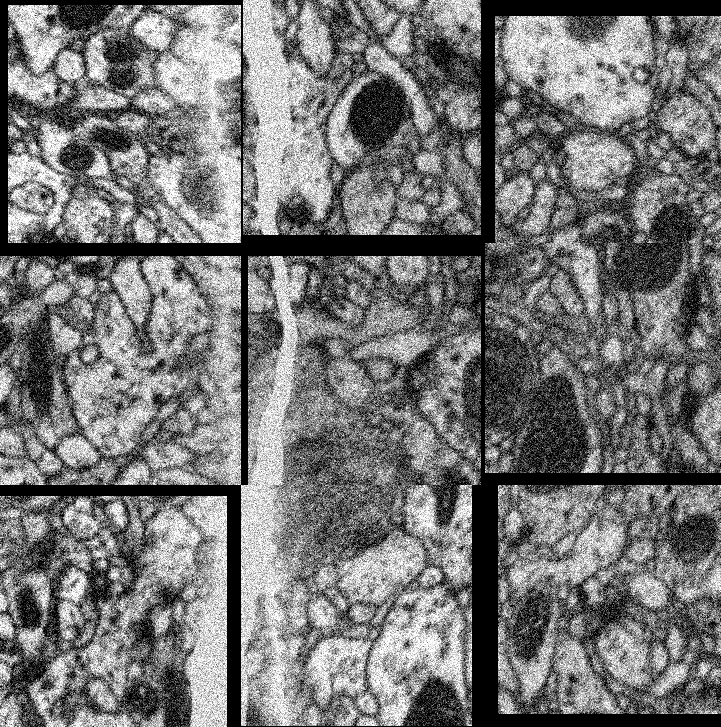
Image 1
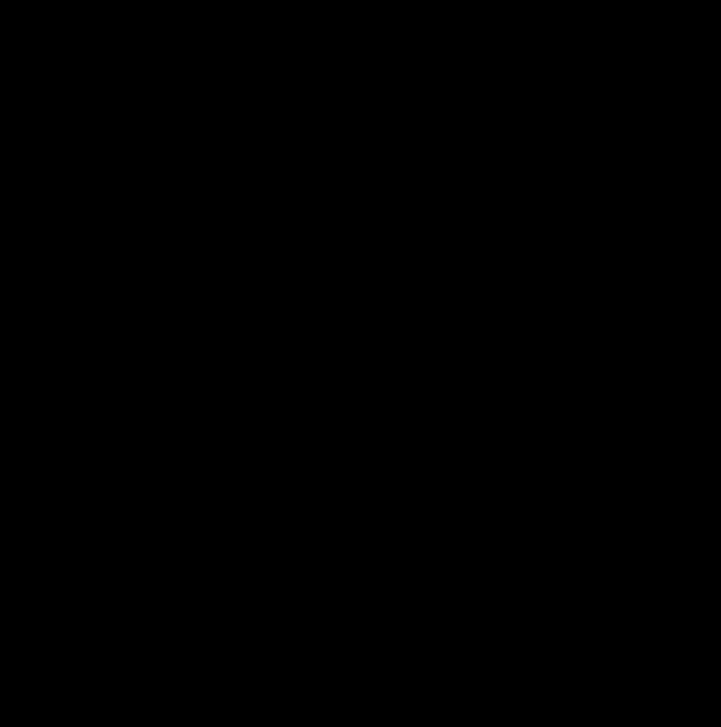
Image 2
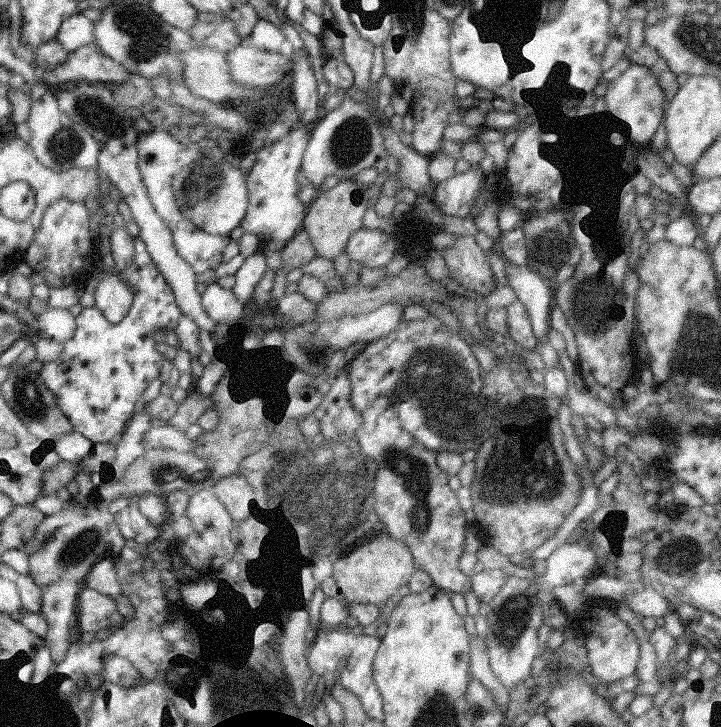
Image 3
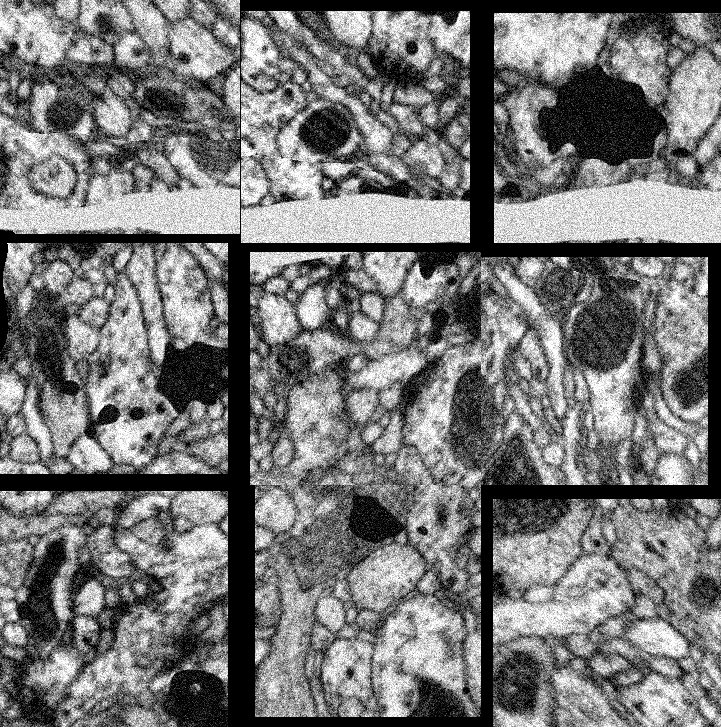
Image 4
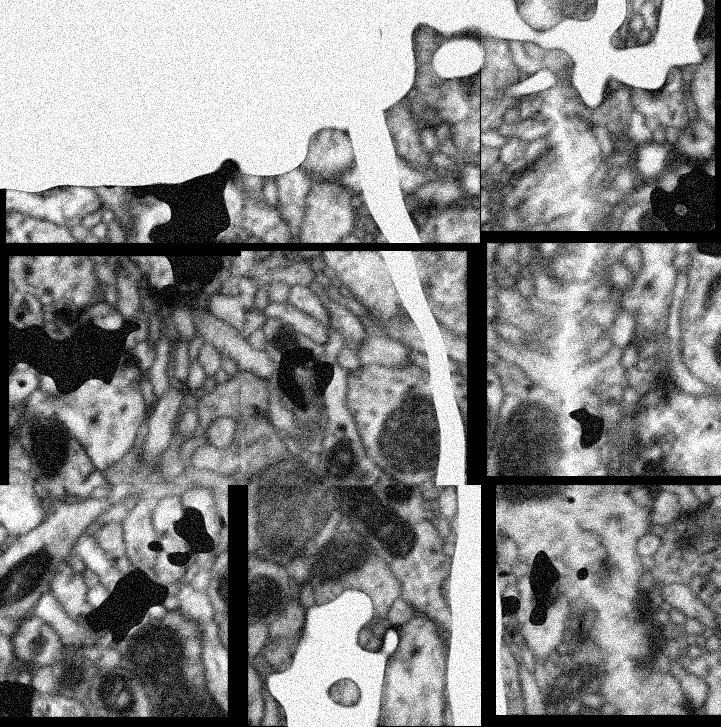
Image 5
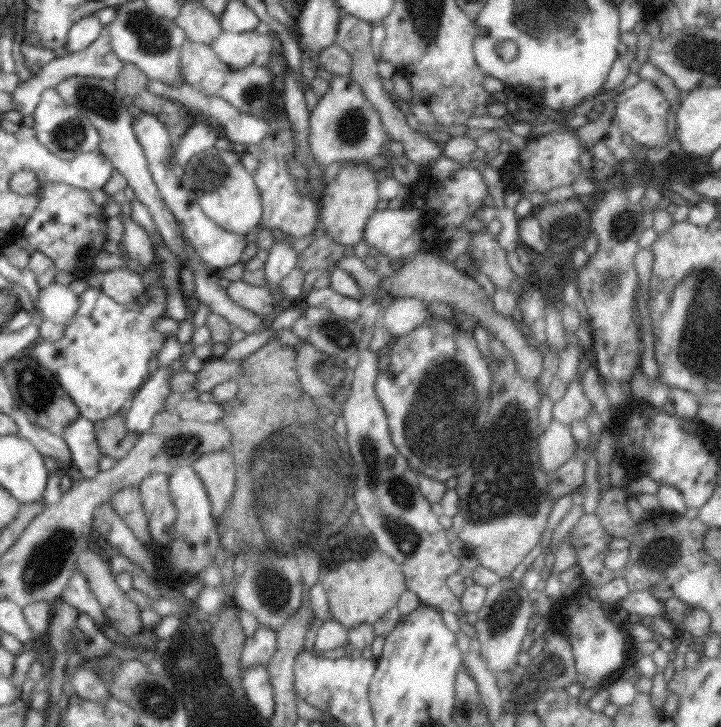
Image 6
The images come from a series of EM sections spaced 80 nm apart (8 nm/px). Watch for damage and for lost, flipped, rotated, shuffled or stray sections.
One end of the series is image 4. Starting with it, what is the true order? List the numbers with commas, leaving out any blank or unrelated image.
4, 1, 3, 6, 5

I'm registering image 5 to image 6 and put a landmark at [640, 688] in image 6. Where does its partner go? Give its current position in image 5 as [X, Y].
[665, 675]

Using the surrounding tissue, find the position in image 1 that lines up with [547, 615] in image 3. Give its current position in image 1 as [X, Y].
[565, 609]

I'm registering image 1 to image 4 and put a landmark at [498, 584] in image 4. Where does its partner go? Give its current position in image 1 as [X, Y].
[531, 540]

